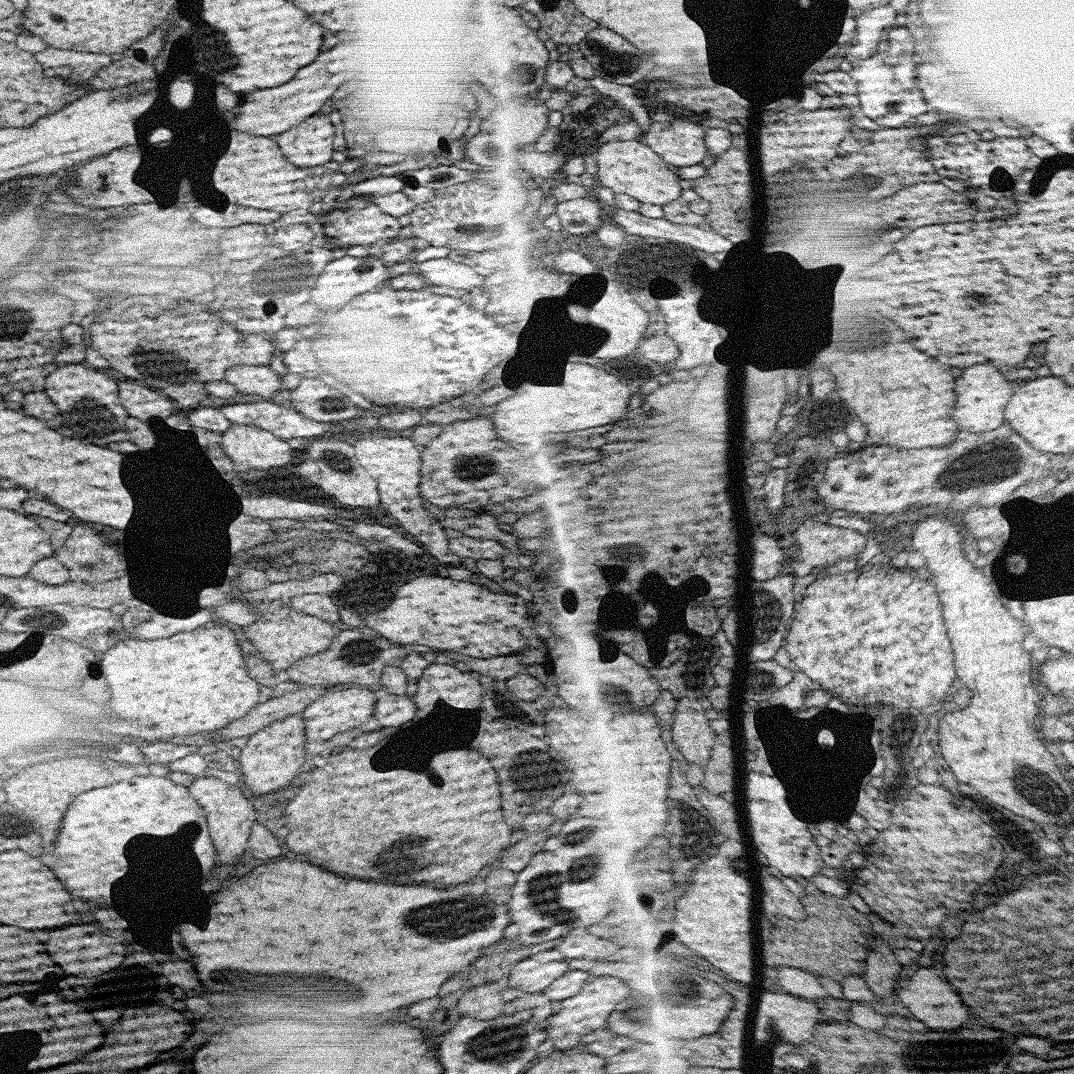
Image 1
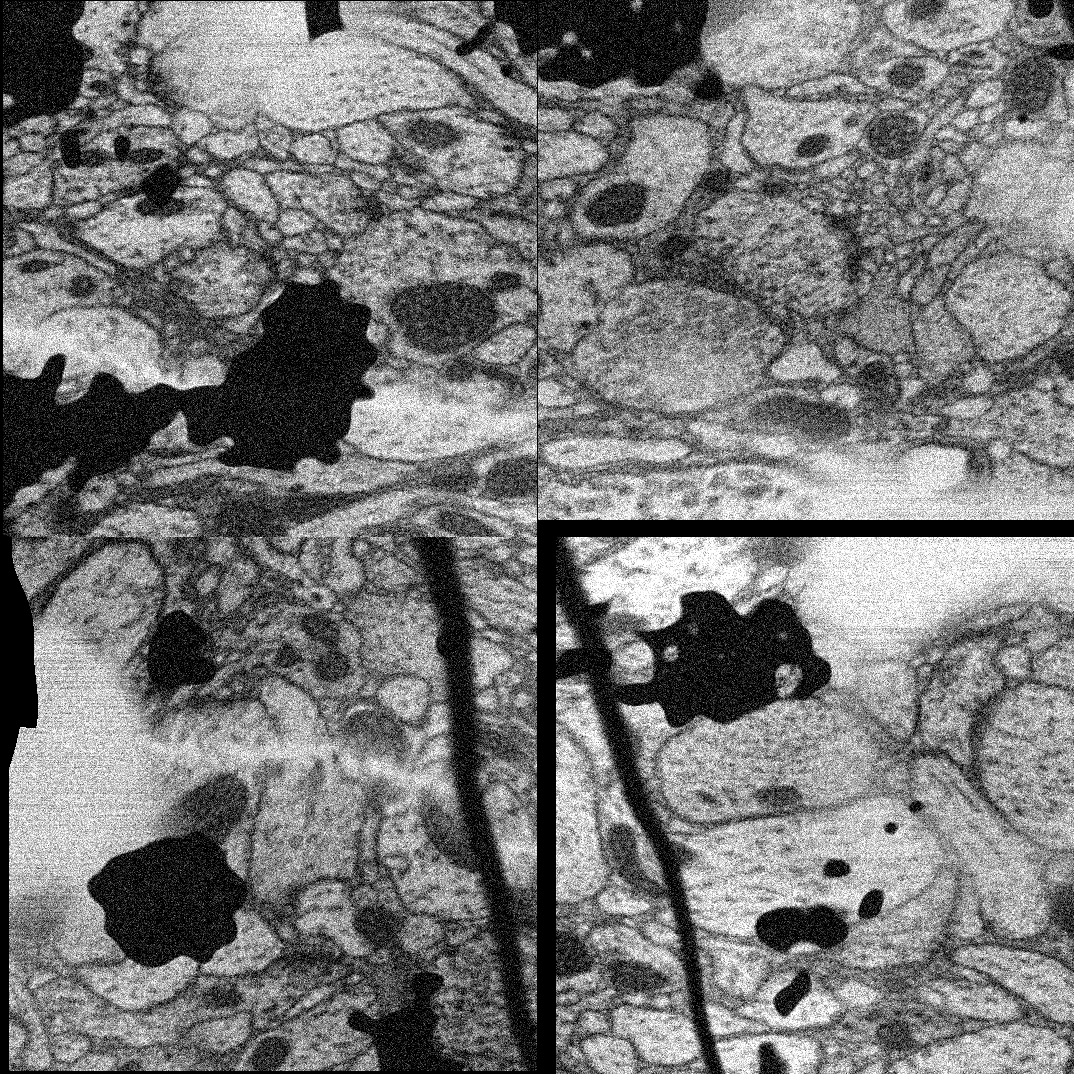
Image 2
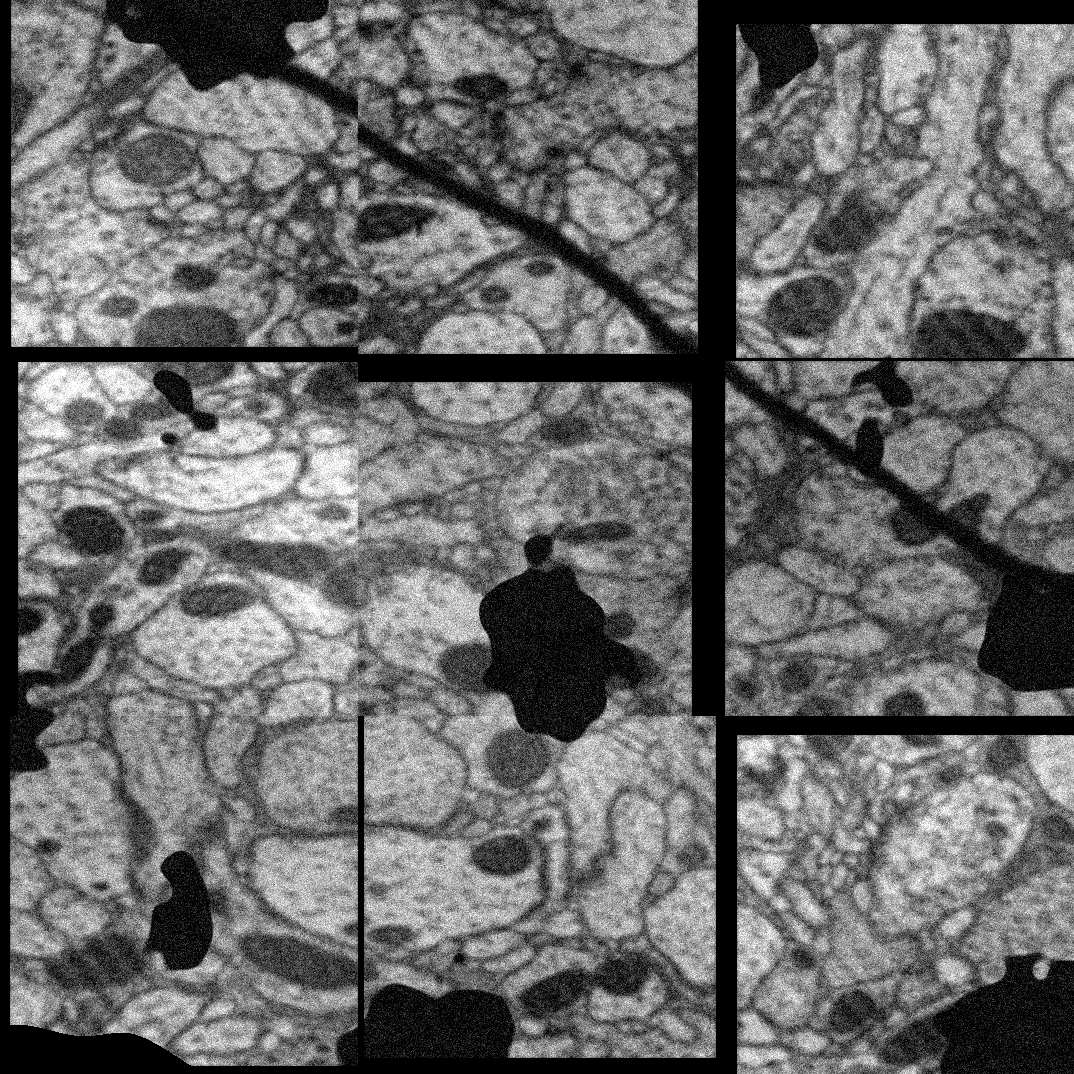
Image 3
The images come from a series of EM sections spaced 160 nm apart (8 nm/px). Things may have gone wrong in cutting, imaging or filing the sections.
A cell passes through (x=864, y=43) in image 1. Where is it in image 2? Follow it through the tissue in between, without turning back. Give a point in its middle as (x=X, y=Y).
(x=309, y=550)

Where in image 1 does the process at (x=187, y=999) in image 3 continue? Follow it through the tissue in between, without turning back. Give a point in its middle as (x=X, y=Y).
(x=227, y=1057)

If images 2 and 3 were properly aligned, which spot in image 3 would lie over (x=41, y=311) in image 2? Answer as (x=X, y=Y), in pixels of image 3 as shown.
(x=532, y=306)

